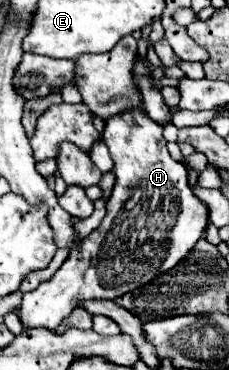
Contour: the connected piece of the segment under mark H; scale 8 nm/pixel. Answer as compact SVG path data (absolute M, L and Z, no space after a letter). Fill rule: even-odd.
M143 106L109 118L101 138L115 162L113 172L117 176L107 214L101 226L83 238L81 248L63 262L53 278L23 296L17 314L27 330L55 330L85 300L115 300L149 284L161 272L179 264L195 242L203 238L209 210L191 192L185 166L171 158L163 128L147 116Z

